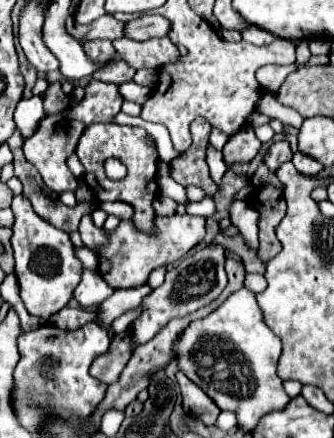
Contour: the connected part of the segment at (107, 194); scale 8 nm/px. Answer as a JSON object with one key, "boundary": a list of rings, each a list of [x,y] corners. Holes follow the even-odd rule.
{"boundary":[[[93,123],[89,125],[77,143],[77,157],[85,167],[85,183],[93,189],[97,201],[123,201],[129,203],[135,213],[131,217],[135,229],[141,229],[145,233],[153,233],[153,199],[159,195],[159,185],[155,181],[157,175],[157,161],[159,155],[155,151],[155,145],[149,137],[149,133],[141,127],[131,125],[113,125],[113,123]],[[109,157],[121,159],[121,163],[127,167],[127,175],[121,181],[109,181],[103,169],[103,163]]]}

